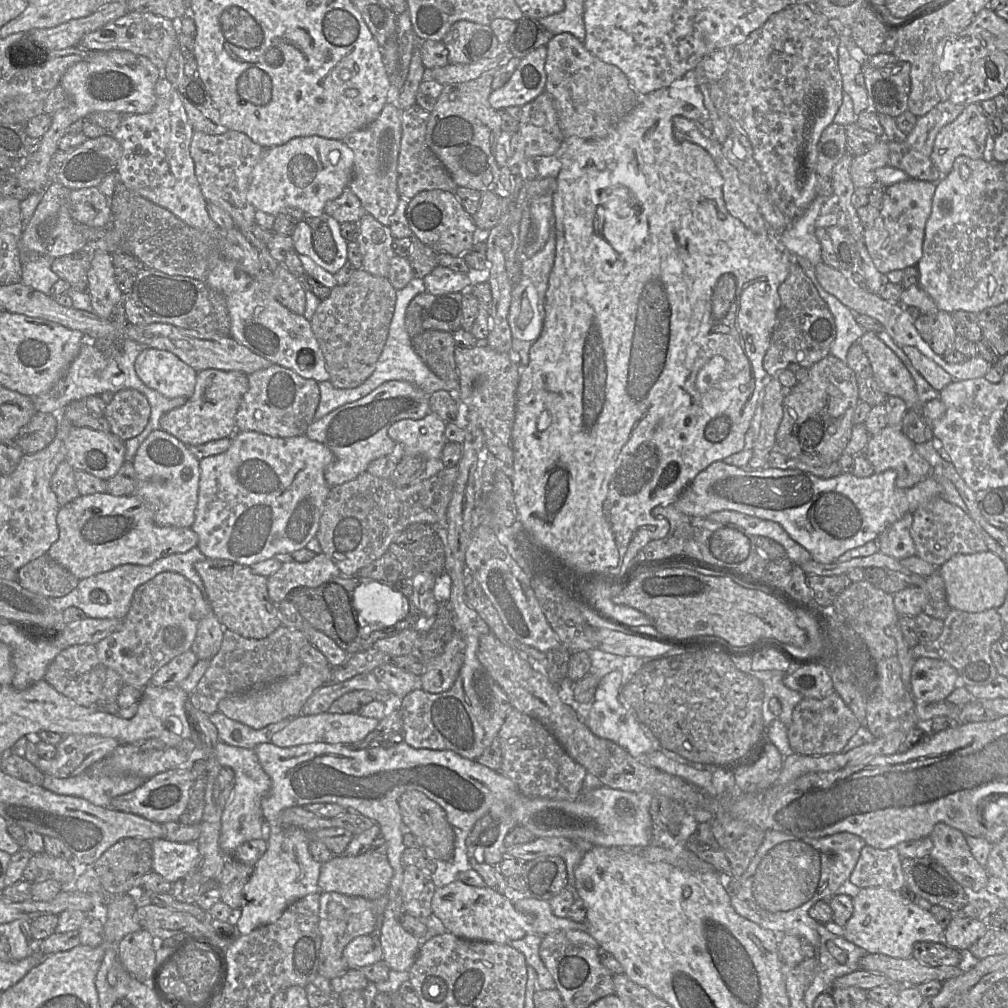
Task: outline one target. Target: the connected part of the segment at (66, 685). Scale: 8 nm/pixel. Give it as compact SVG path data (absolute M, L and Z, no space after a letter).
M75 644L64 648L49 665L44 676L59 693L72 699L81 706L100 704L101 693L106 678L106 667L97 656L96 645Z

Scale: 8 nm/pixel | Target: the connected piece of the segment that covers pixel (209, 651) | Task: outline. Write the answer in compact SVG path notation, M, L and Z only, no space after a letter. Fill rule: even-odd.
M211 611L199 622L191 650L199 660L210 660L221 648L223 633L222 624Z

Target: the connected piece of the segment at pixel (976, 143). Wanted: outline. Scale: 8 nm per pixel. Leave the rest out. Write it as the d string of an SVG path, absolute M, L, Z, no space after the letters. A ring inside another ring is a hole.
M979 103L968 104L954 121L941 128L936 135L931 160L942 177L946 176L958 156L967 156L971 159L982 158L987 136L988 124Z

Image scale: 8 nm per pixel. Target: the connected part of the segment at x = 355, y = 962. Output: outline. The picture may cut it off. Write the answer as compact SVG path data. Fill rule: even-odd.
M375 934L360 935L351 940L343 950L348 969L360 969L382 960L383 950Z

